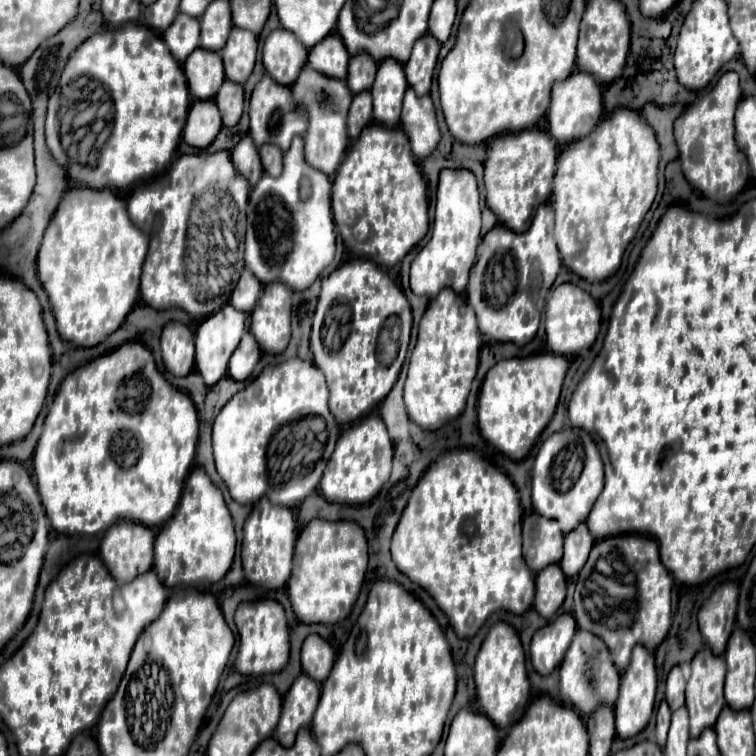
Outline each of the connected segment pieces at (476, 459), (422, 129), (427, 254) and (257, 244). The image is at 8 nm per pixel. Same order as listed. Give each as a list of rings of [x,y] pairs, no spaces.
[[[472,448],[444,450],[418,480],[392,536],[392,560],[422,586],[448,616],[460,638],[472,638],[496,610],[522,614],[532,606],[534,574],[522,556],[522,508],[512,480]]]
[[[412,88],[406,90],[402,106],[402,126],[410,136],[412,152],[418,160],[432,154],[440,142],[440,128],[436,120],[436,110],[430,96],[416,96]]]
[[[444,168],[438,182],[436,212],[432,224],[432,236],[428,244],[416,254],[410,266],[410,288],[414,294],[436,296],[442,288],[450,286],[454,292],[462,292],[468,284],[468,272],[476,258],[476,246],[480,242],[480,204],[478,186],[470,170]]]
[[[300,136],[292,138],[290,148],[284,152],[284,170],[278,178],[262,172],[258,184],[252,188],[248,198],[248,230],[246,230],[246,268],[254,272],[254,276],[262,282],[282,282],[292,290],[304,290],[314,284],[314,280],[322,274],[322,270],[334,260],[336,248],[336,232],[330,208],[330,178],[308,166],[304,160],[304,140]]]

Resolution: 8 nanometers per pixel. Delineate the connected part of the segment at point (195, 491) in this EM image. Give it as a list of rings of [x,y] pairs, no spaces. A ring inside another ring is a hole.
[[[196,466],[186,480],[174,516],[156,536],[154,572],[160,576],[164,586],[218,582],[232,566],[234,552],[236,552],[234,524],[228,506],[222,498],[222,492],[212,484],[206,470]]]

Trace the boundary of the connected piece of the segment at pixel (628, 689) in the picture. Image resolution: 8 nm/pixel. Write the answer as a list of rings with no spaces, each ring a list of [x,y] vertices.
[[[638,644],[632,650],[632,660],[628,668],[622,672],[620,678],[620,694],[614,706],[616,712],[616,732],[620,738],[630,738],[638,734],[650,720],[654,710],[654,696],[656,696],[656,666],[654,666],[654,654]]]

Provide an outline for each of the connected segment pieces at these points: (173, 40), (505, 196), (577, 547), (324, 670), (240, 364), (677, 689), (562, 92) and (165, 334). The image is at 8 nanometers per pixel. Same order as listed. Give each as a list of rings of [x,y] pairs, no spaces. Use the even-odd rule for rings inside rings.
[[[180,12],[180,16],[176,16],[176,24],[172,24],[172,28],[162,36],[172,56],[182,64],[188,54],[200,46],[200,20],[192,20],[192,16],[184,16],[184,12]]]
[[[536,126],[526,128],[524,132],[504,132],[488,144],[488,158],[484,162],[486,204],[510,230],[524,232],[536,206],[550,198],[556,158],[556,142],[548,136],[546,130]]]
[[[578,524],[572,532],[564,536],[564,556],[560,560],[560,568],[564,570],[566,576],[574,576],[580,572],[580,568],[588,560],[592,544],[594,538],[588,532],[586,524]]]
[[[310,634],[304,640],[304,644],[302,644],[302,670],[304,670],[304,674],[312,676],[312,680],[324,682],[332,664],[334,664],[334,658],[336,658],[336,652],[318,634]]]
[[[244,332],[242,340],[228,364],[228,376],[234,380],[246,380],[252,374],[258,358],[260,358],[260,346],[256,344],[252,332]]]
[[[674,666],[666,680],[666,700],[672,710],[676,710],[684,704],[684,686],[686,686],[686,680],[684,680],[682,668]]]
[[[574,70],[572,76],[568,76],[568,80],[560,80],[552,86],[552,100],[548,108],[548,132],[560,146],[590,134],[600,116],[602,116],[602,88],[596,80],[592,80],[592,76],[588,76],[588,72]]]
[[[168,322],[160,336],[162,360],[174,376],[186,376],[194,368],[194,334],[180,322]]]

